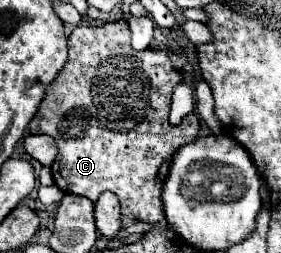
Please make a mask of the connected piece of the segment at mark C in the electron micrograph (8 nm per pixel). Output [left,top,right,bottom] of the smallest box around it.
[29,18,199,224]

